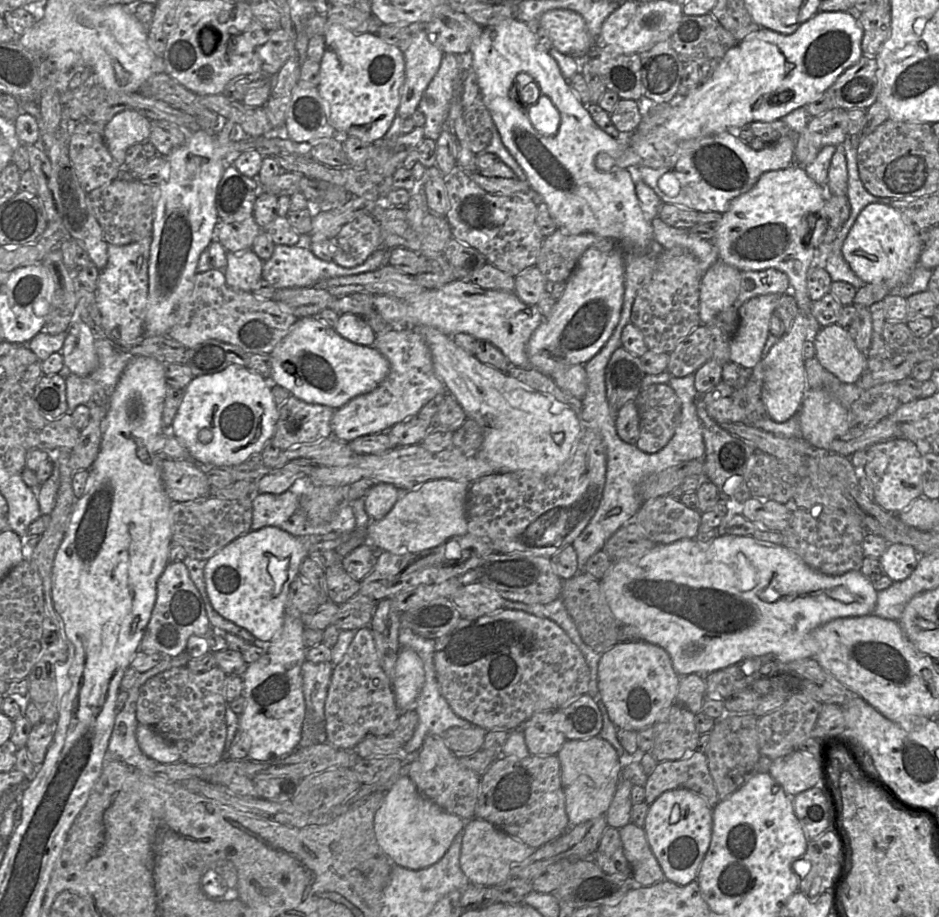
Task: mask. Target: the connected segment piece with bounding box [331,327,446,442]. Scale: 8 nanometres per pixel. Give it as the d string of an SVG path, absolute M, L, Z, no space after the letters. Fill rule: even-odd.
M391 327L385 333L376 335L374 347L388 360L390 371L386 378L372 391L359 395L335 410L331 420L332 435L342 442L350 442L357 437L388 431L393 425L417 416L421 408L437 394L445 392L442 380L433 366L430 349L423 337L413 327Z

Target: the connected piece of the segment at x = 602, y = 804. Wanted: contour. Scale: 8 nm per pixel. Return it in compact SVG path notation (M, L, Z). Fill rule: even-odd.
M598 737L567 739L557 757L561 767L561 783L569 825L576 826L606 814L621 777L620 759L614 747Z

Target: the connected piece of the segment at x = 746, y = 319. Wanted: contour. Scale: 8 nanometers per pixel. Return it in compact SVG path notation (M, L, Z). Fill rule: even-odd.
M780 294L756 296L739 307L739 325L730 341L730 362L753 368L762 360L761 353L770 334L770 318L781 297Z

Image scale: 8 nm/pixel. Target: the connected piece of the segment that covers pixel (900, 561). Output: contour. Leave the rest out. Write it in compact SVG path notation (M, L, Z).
M900 543L889 544L879 558L883 573L893 582L907 579L915 570L919 554L909 545Z

